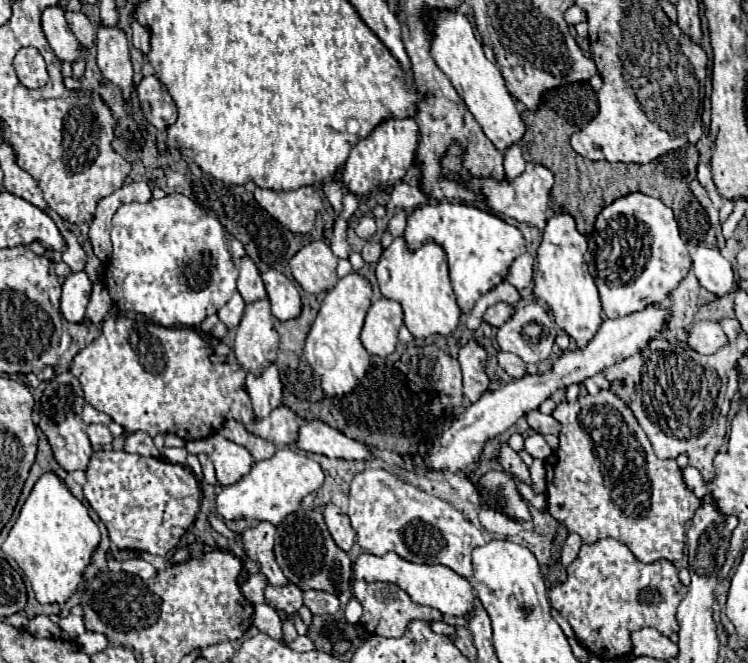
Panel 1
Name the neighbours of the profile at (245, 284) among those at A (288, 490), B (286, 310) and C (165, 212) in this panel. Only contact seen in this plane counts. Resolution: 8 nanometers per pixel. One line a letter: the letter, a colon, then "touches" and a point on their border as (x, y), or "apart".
A: apart
B: touches (263, 283)
C: touches (238, 275)

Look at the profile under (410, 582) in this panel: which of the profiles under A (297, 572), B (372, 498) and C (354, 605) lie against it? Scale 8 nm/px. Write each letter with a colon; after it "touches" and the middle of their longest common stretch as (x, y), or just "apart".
A: touches (351, 571)
B: touches (419, 562)
C: apart

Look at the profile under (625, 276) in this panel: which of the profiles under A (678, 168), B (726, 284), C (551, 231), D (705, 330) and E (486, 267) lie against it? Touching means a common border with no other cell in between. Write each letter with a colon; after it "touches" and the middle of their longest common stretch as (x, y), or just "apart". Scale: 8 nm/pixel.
A: touches (649, 196)
B: touches (689, 258)
C: touches (592, 276)
D: apart
E: apart

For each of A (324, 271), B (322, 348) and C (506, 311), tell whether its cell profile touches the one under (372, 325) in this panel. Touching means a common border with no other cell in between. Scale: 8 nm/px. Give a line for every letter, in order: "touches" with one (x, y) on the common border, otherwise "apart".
A: apart
B: touches (361, 331)
C: apart

